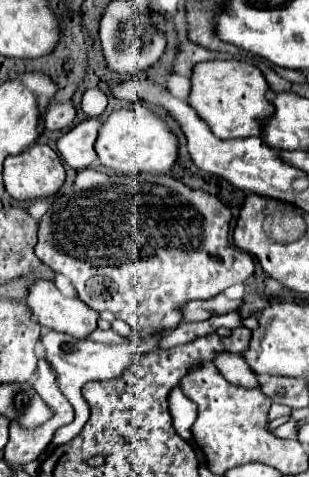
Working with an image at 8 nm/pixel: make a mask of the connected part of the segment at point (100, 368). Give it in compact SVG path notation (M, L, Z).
M49 330L41 342L45 346L45 358L49 360L49 364L53 366L53 370L57 372L57 380L59 380L59 388L65 394L65 398L71 402L71 406L75 408L75 420L67 426L61 426L55 436L53 436L53 446L57 444L65 444L69 442L73 436L77 436L83 428L83 424L89 418L89 408L81 396L81 388L85 382L89 380L109 380L109 378L119 378L119 374L123 374L123 370L127 370L127 366L131 366L131 362L137 360L137 356L141 354L149 354L153 350L159 348L159 342L165 334L149 334L139 342L133 342L131 338L127 338L127 342L121 344L103 344L103 342L93 342L91 338L71 338L71 334L59 334L55 330Z

